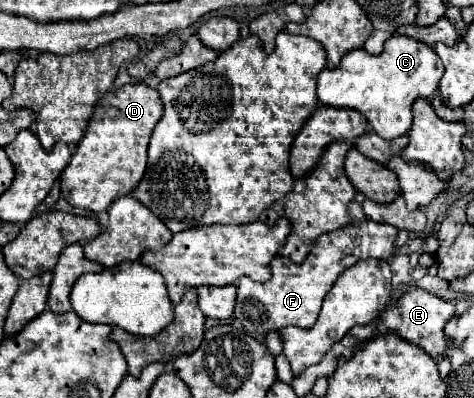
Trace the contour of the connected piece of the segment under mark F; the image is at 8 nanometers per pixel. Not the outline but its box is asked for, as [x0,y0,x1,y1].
[234,200,398,336]

